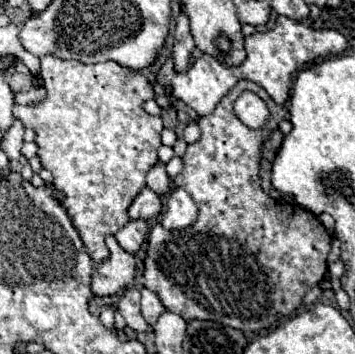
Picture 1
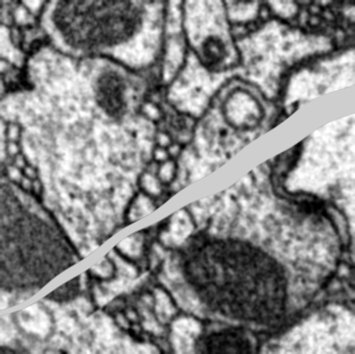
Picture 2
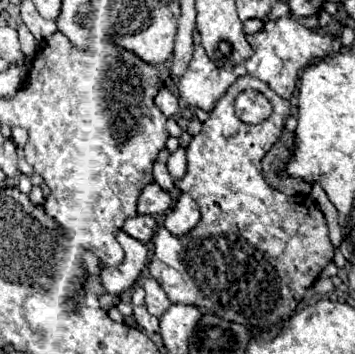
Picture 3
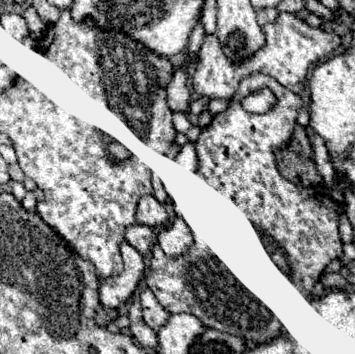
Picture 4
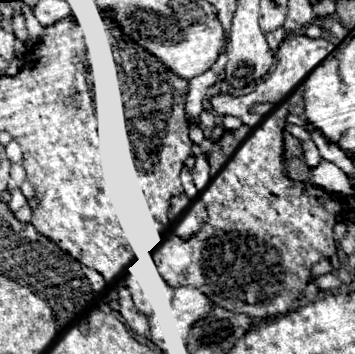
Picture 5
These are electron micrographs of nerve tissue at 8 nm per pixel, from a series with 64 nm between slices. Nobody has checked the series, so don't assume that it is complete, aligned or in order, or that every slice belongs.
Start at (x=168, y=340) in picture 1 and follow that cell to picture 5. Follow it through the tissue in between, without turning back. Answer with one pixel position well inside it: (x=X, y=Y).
(x=187, y=306)

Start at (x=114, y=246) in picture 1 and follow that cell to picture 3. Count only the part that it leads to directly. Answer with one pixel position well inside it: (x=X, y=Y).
(x=116, y=280)

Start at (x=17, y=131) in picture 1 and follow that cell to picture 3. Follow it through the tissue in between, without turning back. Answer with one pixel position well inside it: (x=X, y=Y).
(x=6, y=158)

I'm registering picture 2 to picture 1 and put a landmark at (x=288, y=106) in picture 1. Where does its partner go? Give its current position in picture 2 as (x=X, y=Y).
(x=277, y=103)

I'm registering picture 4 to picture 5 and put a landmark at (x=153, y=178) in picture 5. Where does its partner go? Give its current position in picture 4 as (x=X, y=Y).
(x=126, y=177)

